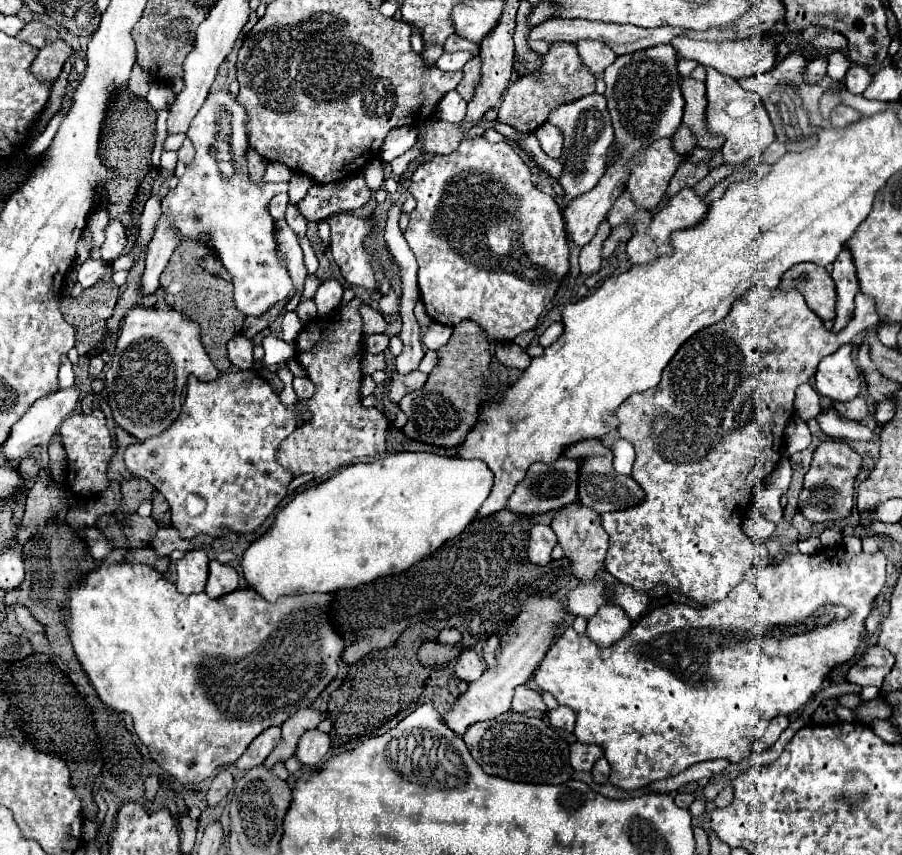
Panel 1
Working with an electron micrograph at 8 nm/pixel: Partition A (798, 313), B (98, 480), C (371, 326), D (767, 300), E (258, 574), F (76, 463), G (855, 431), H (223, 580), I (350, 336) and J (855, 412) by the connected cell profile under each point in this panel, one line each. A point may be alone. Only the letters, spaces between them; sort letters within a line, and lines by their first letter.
A D
B F
C
E
G
H
I
J

